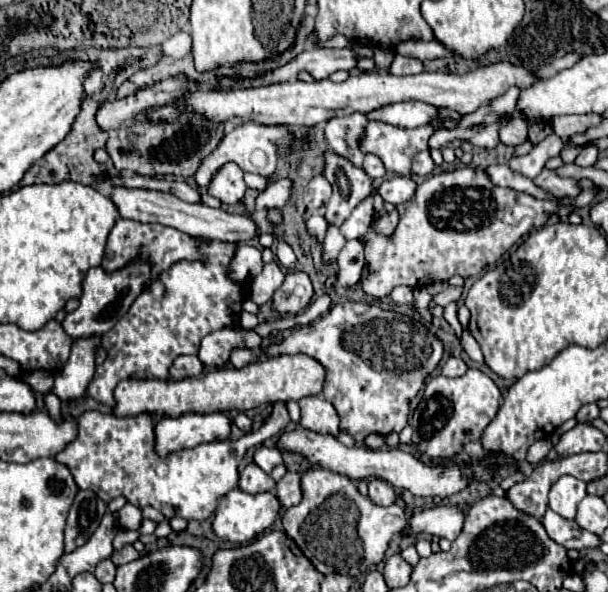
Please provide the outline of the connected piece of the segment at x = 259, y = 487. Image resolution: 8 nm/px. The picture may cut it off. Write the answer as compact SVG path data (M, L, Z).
M251 463L240 472L239 489L245 491L245 493L273 491L275 489L275 481L263 469L259 469L255 463Z

